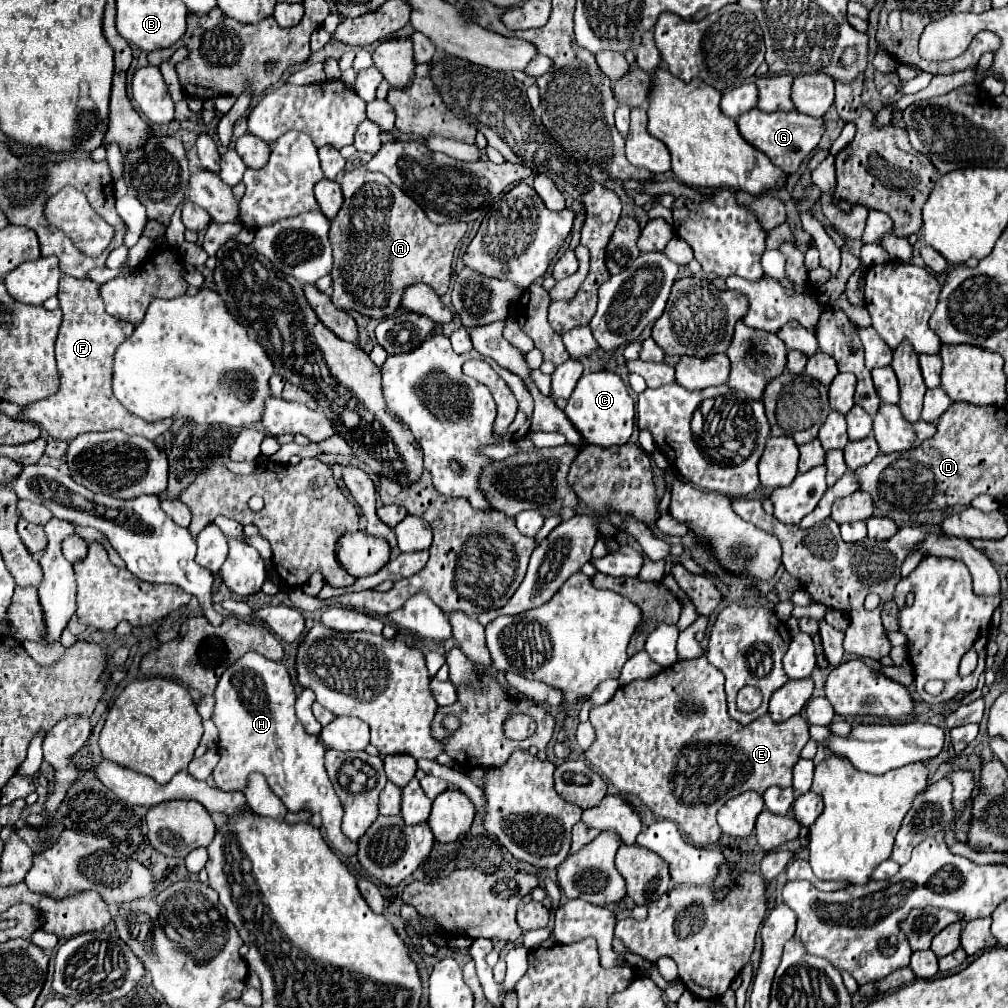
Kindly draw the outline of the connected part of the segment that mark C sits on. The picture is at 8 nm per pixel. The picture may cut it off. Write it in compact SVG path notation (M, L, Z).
M610 371L584 375L572 391L564 413L582 435L586 445L598 445L604 449L612 445L624 445L628 443L634 429L634 401L628 395L624 381Z

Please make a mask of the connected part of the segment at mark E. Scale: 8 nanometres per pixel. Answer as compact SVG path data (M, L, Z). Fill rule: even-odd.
M706 655L678 661L650 679L638 679L620 687L608 703L590 711L590 723L596 729L596 741L586 749L586 759L592 767L620 789L620 793L638 795L654 815L676 823L698 847L714 845L720 839L722 831L716 823L716 813L730 797L744 791L764 795L764 791L772 785L792 787L792 767L810 739L806 733L808 723L800 715L794 715L784 723L774 723L768 715L762 715L750 725L740 725L732 719L726 707L724 675L708 663ZM712 741L714 755L706 755L706 747L702 743ZM692 743L704 753L692 753Z

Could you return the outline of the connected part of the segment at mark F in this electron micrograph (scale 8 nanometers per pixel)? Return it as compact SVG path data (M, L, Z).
M68 275L60 279L58 299L60 309L64 311L64 321L56 337L60 391L50 399L26 405L26 419L38 423L54 439L74 439L80 433L88 431L120 429L128 435L142 435L152 441L158 435L162 435L172 425L172 421L164 419L158 423L148 423L140 417L134 417L128 409L118 405L118 399L112 393L114 351L134 331L134 325L110 317L104 309L98 289L100 285L90 279L74 279Z

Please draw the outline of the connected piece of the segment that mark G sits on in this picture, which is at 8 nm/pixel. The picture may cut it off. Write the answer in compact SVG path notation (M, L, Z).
M750 109L750 111L742 113L736 119L736 123L738 123L740 135L746 139L746 143L750 143L758 151L766 153L766 157L770 157L770 161L776 167L780 167L786 175L792 175L798 171L802 161L812 153L812 149L820 143L822 135L826 131L824 117L810 117L810 115L804 115L798 111L764 113L760 109Z

